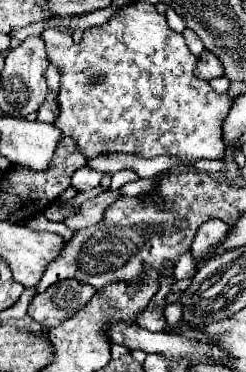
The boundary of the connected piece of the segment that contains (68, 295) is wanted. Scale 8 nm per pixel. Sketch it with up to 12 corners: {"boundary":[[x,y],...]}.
{"boundary":[[58,281],[32,299],[28,315],[44,329],[78,313],[96,289]]}

